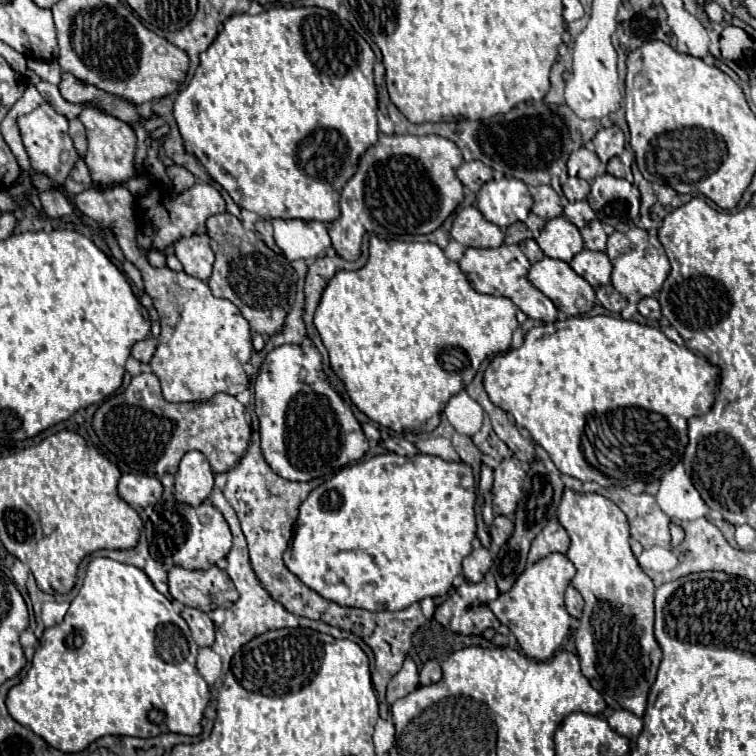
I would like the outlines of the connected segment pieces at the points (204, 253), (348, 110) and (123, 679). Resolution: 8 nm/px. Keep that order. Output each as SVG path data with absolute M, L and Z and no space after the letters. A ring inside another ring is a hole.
M190 235L174 241L174 255L184 267L184 273L200 281L208 281L214 265L214 253L210 249L208 235Z
M272 7L258 15L250 15L250 13L232 15L228 21L224 21L214 43L200 53L200 65L192 81L178 93L174 101L174 119L182 133L186 153L196 155L200 159L208 175L228 191L228 195L240 209L248 209L256 213L260 219L316 219L322 223L330 223L340 217L340 207L338 207L340 191L346 185L346 181L356 173L360 155L378 141L378 125L376 125L378 101L376 101L372 65L374 65L374 53L370 45L354 31L354 27L346 19L326 9Z
M108 557L92 559L82 589L70 603L68 613L58 625L44 631L28 675L8 691L8 713L20 725L42 737L50 747L64 753L84 751L104 735L200 735L200 721L210 701L210 691L196 669L198 645L186 621L174 611L164 595L171 599L167 582L158 581L152 585L142 569Z

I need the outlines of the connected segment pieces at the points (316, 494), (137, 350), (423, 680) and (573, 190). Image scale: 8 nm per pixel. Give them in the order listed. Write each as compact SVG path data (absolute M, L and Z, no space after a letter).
M384 453L376 455L372 459L348 465L340 469L330 481L322 483L316 487L298 507L298 517L294 521L294 535L284 551L284 565L312 591L316 591L320 597L334 601L342 607L360 607L368 611L400 611L416 601L422 601L426 597L436 597L444 595L450 587L456 575L462 573L462 559L472 551L472 539L476 537L476 519L474 519L474 503L476 503L476 493L474 493L474 477L470 465L464 465L462 461L458 463L448 463L440 457L434 455L414 455L414 457L402 457L396 453Z
M148 335L146 339L138 341L138 343L132 347L132 357L138 359L138 361L142 361L142 363L148 363L150 357L152 357L152 353L156 351L156 343L158 343L158 339L152 337L152 335Z
M428 661L424 663L422 671L420 671L420 685L432 685L432 683L438 683L442 679L442 669L438 665L438 661Z
M568 177L568 181L562 185L562 191L564 191L566 199L568 199L570 203L574 203L574 201L586 199L586 195L590 193L590 185L588 185L584 179Z

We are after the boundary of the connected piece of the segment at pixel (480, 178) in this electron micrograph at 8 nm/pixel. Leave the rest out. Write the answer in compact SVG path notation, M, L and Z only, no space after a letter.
M470 161L470 163L462 163L456 169L458 179L470 189L470 191L480 191L480 187L484 183L488 183L492 179L492 169L488 165L484 165L482 161Z

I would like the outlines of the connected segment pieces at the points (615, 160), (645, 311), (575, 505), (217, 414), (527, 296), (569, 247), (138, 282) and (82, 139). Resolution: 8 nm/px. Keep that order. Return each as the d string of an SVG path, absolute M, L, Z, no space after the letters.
M613 157L607 163L607 172L618 178L624 178L633 183L634 178L630 166L625 166L619 157Z
M644 297L638 303L638 311L648 319L648 321L658 321L660 319L660 305L654 297Z
M566 489L558 513L560 523L568 531L572 541L566 553L576 567L572 585L580 591L586 603L584 613L580 617L580 625L574 635L582 673L596 691L600 691L602 695L610 695L614 701L620 703L620 707L642 717L646 709L648 691L656 679L656 671L662 661L662 649L654 637L654 583L642 571L630 549L628 521L616 503L596 493L576 495L570 489Z
M154 373L132 377L124 393L108 397L94 413L94 431L108 451L128 467L146 475L176 473L178 463L188 451L200 451L212 467L212 473L232 469L246 453L250 425L244 419L244 405L226 393L218 393L204 403L168 403L160 393L160 381Z
M500 245L498 249L472 249L472 247L468 247L464 257L460 259L460 269L464 271L464 275L468 277L468 281L472 283L472 287L478 293L512 299L514 305L522 313L526 313L530 319L538 319L538 321L546 321L546 323L556 321L558 309L542 291L538 291L528 281L530 261L526 259L526 255L522 253L522 249L518 245Z
M554 217L550 219L544 229L540 231L540 237L536 239L540 249L546 257L570 261L576 253L584 249L584 241L576 225L572 225L566 217Z
M128 259L122 263L122 267L124 267L124 273L128 275L128 279L132 279L132 283L134 283L138 289L142 289L142 271L140 271L134 263L130 263Z
M72 119L68 133L72 137L72 143L76 147L78 157L84 157L86 155L86 131L84 131L84 125L80 125L78 119Z

